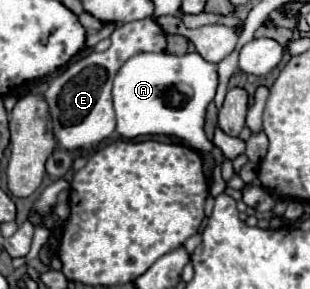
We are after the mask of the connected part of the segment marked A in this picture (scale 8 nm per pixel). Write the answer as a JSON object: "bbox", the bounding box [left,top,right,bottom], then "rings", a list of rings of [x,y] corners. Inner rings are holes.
{"bbox":[113,53,217,152],"rings":[[[139,53],[131,57],[117,73],[115,85],[113,85],[113,103],[115,103],[115,115],[117,115],[117,133],[125,139],[133,139],[139,135],[173,135],[183,139],[187,145],[199,149],[199,151],[211,152],[213,145],[205,137],[203,121],[205,121],[205,109],[213,101],[217,89],[217,65],[207,63],[199,53],[187,53],[187,55],[169,55],[169,53]],[[175,89],[183,95],[181,103],[169,101],[169,91]]]}

